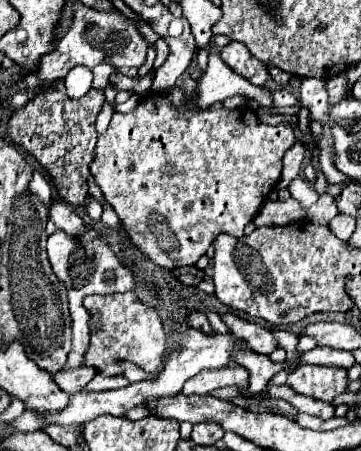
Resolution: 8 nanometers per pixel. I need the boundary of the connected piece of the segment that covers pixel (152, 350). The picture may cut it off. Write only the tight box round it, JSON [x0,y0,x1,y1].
[83,293,167,375]

